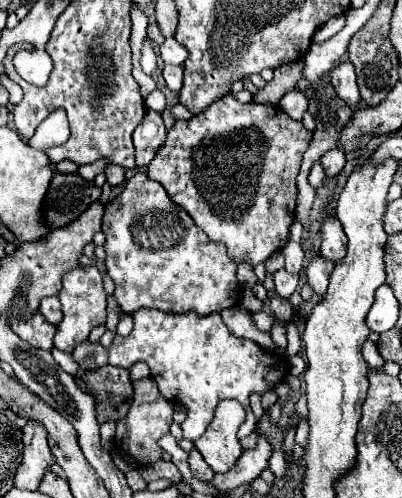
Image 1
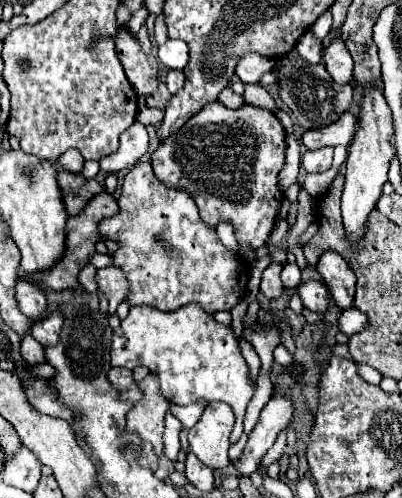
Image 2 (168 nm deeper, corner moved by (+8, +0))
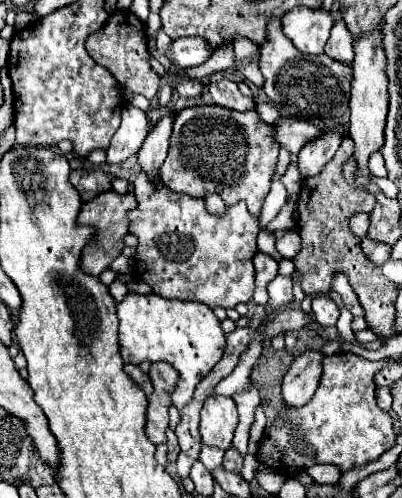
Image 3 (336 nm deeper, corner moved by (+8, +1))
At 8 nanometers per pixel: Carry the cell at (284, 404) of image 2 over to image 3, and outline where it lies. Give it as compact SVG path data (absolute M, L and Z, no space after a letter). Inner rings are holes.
M306 350L296 356L292 368L282 380L282 400L288 408L304 406L318 388L322 374L322 354L316 350Z

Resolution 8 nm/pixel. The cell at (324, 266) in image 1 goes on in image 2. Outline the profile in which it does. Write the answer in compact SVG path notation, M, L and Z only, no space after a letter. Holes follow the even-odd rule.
M306 281L298 287L298 295L304 301L304 307L316 313L326 313L330 305L330 295L320 281Z

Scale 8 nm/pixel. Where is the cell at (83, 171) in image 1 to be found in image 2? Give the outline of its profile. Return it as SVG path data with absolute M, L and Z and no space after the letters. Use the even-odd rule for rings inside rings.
M134 121L120 135L118 151L100 161L100 169L108 171L108 173L118 173L122 169L130 169L132 165L136 165L136 161L146 151L148 151L148 131L140 121Z

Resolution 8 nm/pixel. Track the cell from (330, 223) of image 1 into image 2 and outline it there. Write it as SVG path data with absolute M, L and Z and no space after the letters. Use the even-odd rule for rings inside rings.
M326 251L320 261L316 271L322 275L334 303L340 309L350 309L354 301L354 285L356 285L356 275L348 267L348 263L334 251Z

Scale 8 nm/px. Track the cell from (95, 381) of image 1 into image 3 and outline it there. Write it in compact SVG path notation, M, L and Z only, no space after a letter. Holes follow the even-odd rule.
M126 364L124 366L124 372L146 392L146 394L150 394L152 392L152 384L150 384L150 378L148 378L148 374L144 374L138 366L134 366L134 364Z

